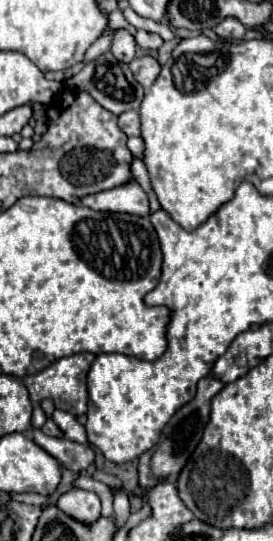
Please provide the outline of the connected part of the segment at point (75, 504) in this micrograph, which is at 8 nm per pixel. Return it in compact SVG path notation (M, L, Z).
M71 488L69 492L61 494L57 500L57 506L73 516L79 522L93 524L101 516L101 500L95 492L87 492L81 488Z

